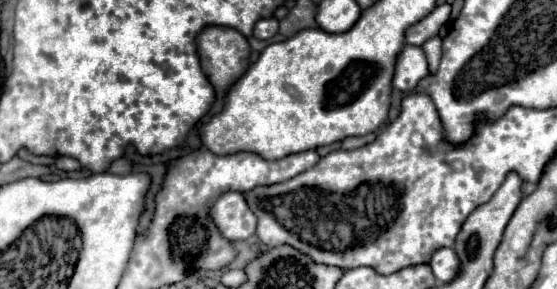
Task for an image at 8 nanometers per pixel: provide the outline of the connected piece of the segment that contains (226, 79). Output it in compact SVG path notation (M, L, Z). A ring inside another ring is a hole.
M206 26L198 36L196 36L196 46L198 46L198 58L202 64L202 70L210 84L216 90L216 102L224 102L224 94L242 76L242 72L248 68L248 56L250 56L250 46L248 40L234 28L228 26ZM238 46L238 48L236 48ZM246 46L246 48L242 48Z

